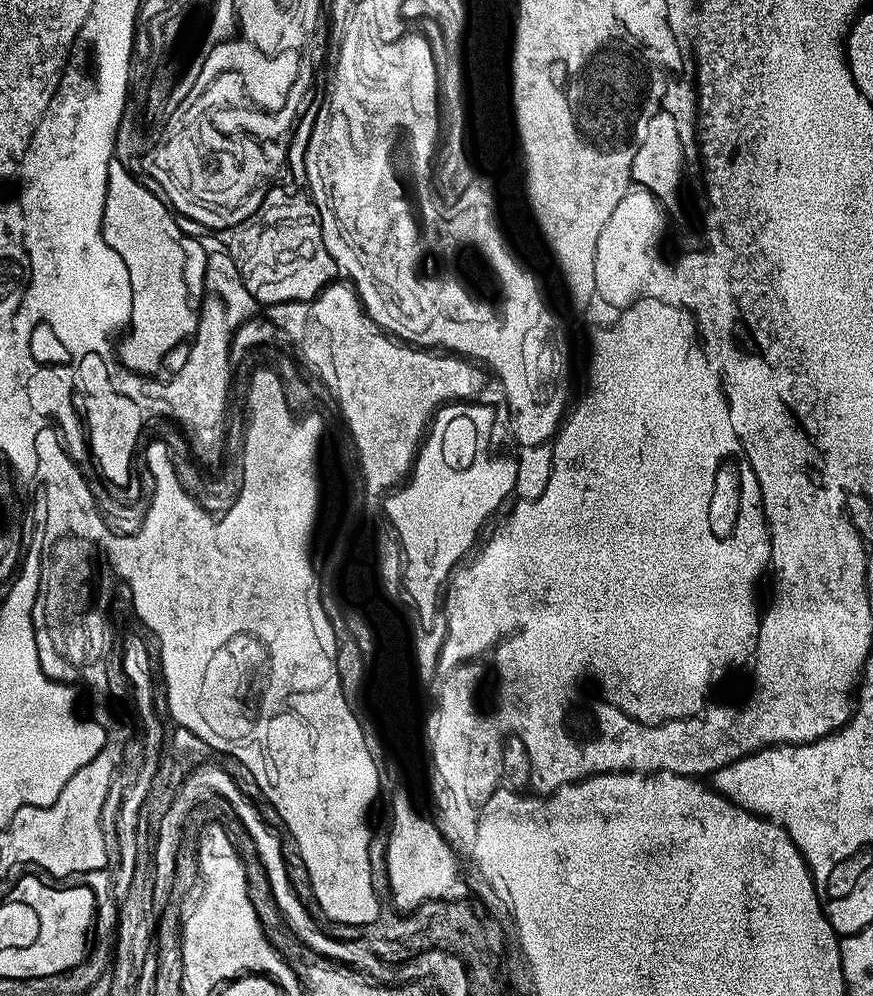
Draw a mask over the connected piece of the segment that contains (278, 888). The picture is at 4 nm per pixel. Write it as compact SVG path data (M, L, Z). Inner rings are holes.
M212 776L212 787L215 795L222 796L233 804L237 810L238 818L242 820L246 826L246 830L250 836L254 838L262 866L265 868L265 872L269 876L269 881L272 884L274 898L278 902L282 914L288 919L288 924L294 930L294 934L298 934L298 938L302 938L302 942L306 942L306 946L310 946L314 949L319 956L326 956L338 964L347 964L349 968L354 968L357 972L362 972L369 978L404 980L404 976L408 976L408 972L391 971L390 966L380 957L380 954L375 952L371 946L365 944L363 940L335 940L327 936L322 929L316 932L316 929L318 929L320 925L312 921L310 914L302 906L302 902L298 902L298 898L290 886L290 878L286 878L286 862L282 858L282 846L280 845L279 835L265 823L261 816L261 809L257 807L255 803L251 808L248 808L253 801L249 800L248 803L244 804L248 798L247 795L241 792L232 780L224 784L224 776Z

